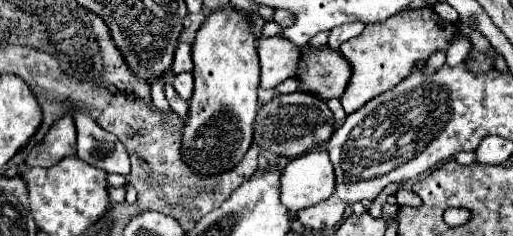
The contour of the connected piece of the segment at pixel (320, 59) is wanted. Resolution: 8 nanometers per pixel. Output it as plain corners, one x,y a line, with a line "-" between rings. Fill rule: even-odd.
307,47
303,49
299,71
295,73
295,77
299,77
301,89
315,91
315,95
327,101
331,97
343,95
343,87
347,87
351,71
339,51
331,51
329,47

